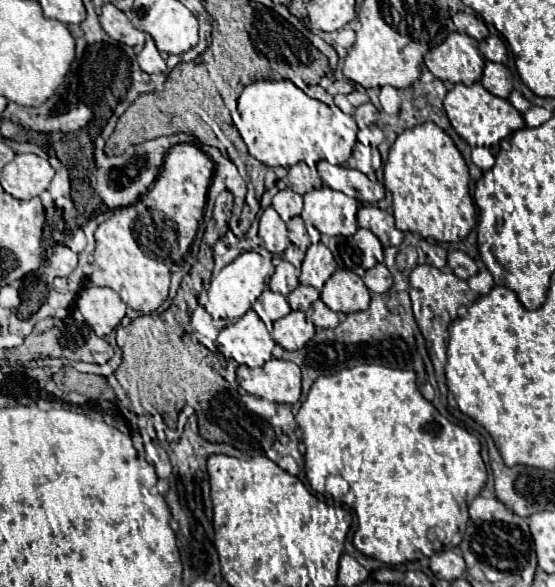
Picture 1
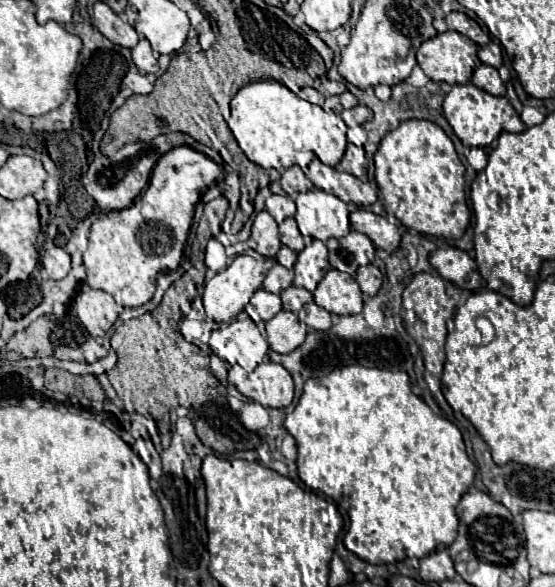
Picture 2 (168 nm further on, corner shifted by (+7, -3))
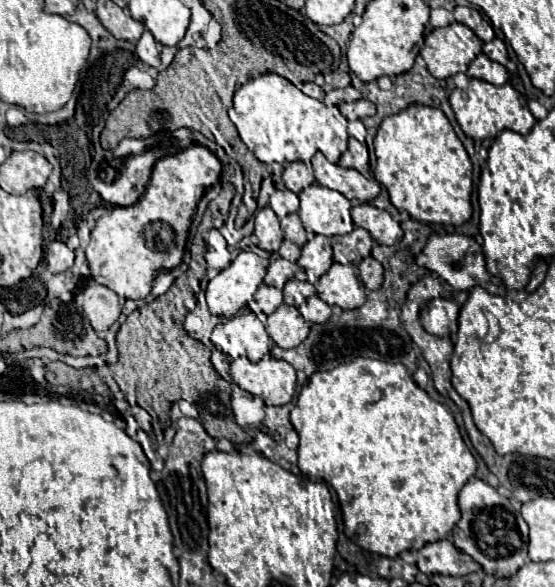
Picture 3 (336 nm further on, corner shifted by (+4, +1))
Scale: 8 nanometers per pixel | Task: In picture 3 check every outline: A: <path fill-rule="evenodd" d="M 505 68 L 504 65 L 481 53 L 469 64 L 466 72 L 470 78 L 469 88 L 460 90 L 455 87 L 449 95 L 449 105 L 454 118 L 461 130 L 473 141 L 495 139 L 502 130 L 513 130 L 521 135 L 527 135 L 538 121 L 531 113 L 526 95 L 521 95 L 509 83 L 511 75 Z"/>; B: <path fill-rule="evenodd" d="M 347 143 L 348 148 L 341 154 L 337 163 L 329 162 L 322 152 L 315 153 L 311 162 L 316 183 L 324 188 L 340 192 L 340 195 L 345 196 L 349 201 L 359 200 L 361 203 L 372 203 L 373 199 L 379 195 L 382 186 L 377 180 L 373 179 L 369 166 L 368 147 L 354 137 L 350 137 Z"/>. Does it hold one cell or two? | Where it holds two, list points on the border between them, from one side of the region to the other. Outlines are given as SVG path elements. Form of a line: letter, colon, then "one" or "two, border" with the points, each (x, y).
A: two, border (470, 78), (478, 77), (495, 85), (508, 82)
B: two, border (336, 163), (342, 167), (352, 167), (365, 176), (372, 178)

